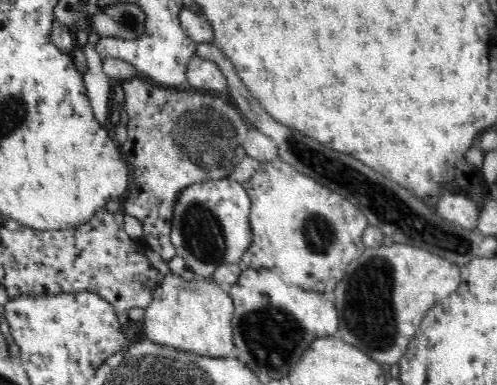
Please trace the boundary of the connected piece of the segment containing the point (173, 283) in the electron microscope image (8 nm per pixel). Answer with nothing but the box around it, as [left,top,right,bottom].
[143,273,235,358]

